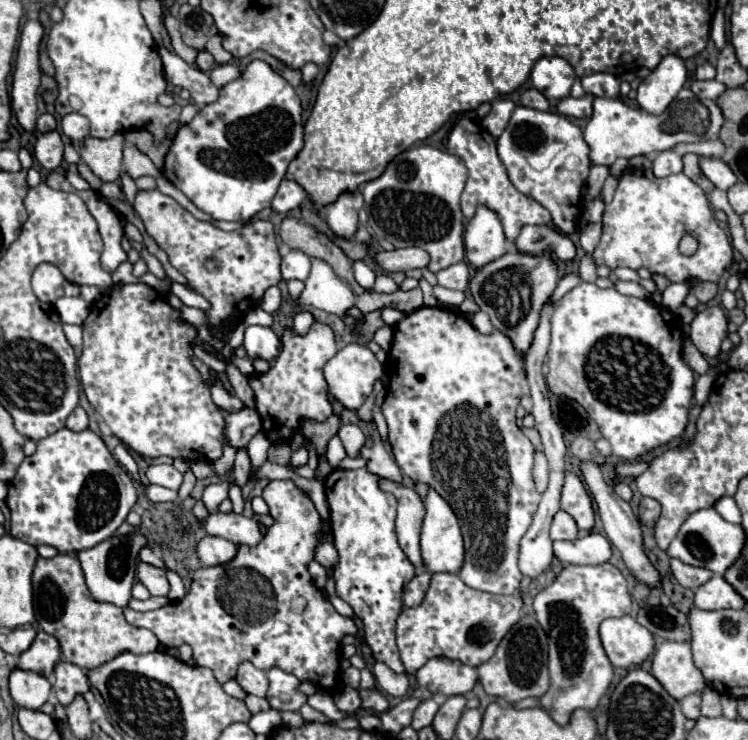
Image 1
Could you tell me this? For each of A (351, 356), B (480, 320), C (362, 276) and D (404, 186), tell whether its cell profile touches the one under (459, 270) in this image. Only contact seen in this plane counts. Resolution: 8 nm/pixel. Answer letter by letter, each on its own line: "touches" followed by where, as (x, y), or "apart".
A: apart
B: apart
C: apart
D: touches (450, 266)

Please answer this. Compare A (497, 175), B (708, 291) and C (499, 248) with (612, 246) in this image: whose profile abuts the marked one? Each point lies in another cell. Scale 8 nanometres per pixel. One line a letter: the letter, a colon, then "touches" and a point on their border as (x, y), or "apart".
A: apart
B: touches (710, 281)
C: apart

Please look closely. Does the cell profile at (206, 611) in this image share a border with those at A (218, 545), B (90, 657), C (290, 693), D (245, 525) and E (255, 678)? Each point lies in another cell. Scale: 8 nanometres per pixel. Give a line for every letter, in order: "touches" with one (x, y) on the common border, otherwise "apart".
A: touches (224, 562)
B: touches (141, 626)
C: touches (286, 671)
D: touches (252, 545)
E: touches (251, 664)

